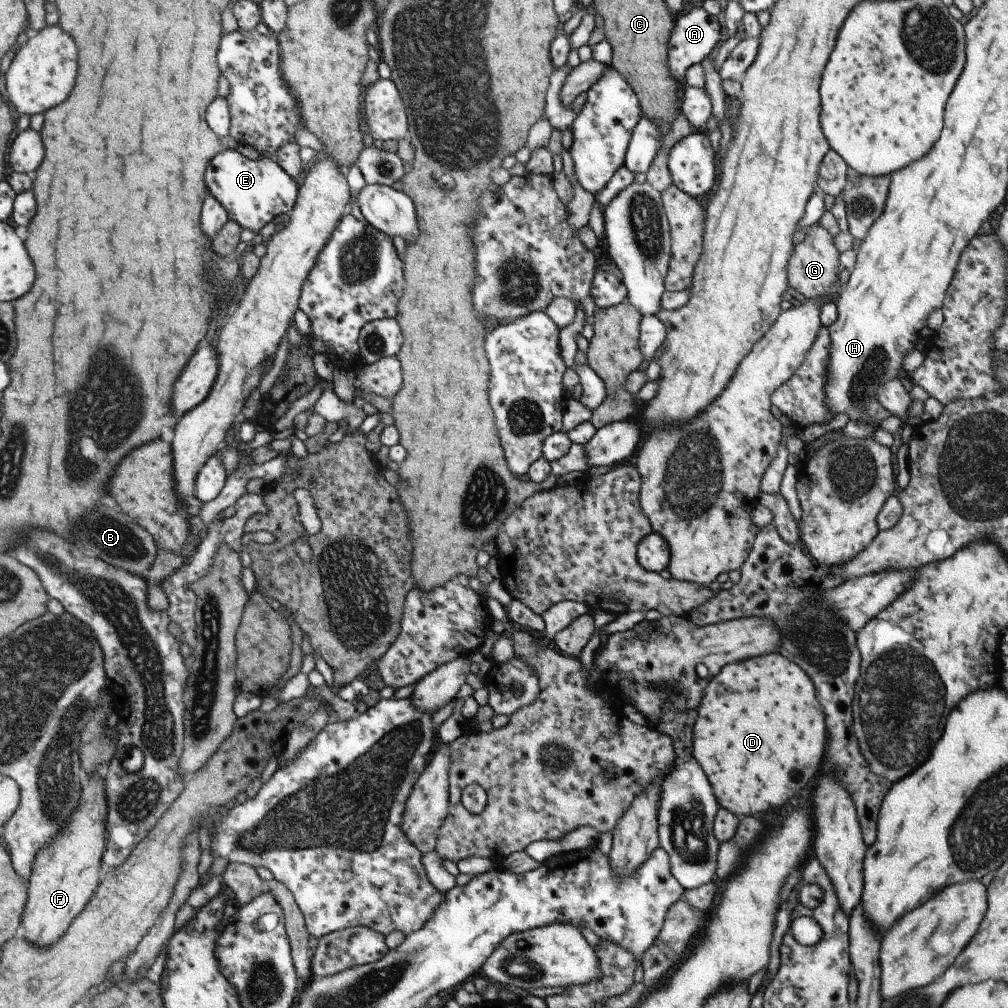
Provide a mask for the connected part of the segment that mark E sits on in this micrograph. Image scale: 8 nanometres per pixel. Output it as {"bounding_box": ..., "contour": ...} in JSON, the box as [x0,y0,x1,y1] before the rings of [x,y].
{"bounding_box":[205,150,298,234],"contour":[[[221,150],[209,160],[205,168],[205,186],[213,198],[225,210],[226,218],[236,221],[241,228],[248,228],[258,234],[259,229],[275,216],[291,211],[298,186],[276,163],[267,157],[248,160],[236,150]]]}

